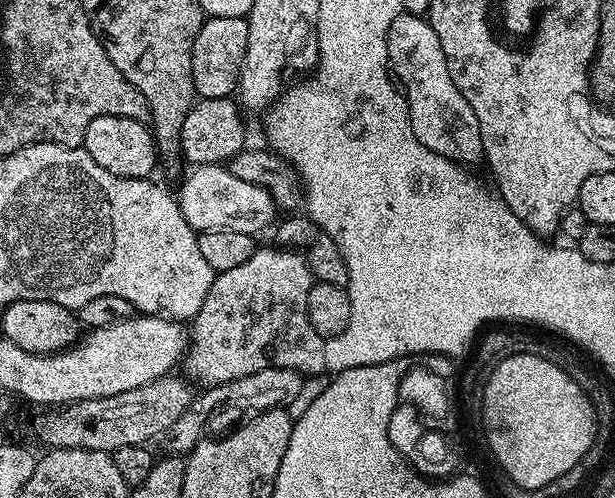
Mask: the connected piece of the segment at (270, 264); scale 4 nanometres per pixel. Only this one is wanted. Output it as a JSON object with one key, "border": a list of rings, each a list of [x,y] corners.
{"border":[[[273,245],[270,246],[264,247],[263,250],[262,247],[255,249],[254,254],[248,256],[248,260],[244,260],[244,264],[240,264],[240,268],[228,268],[228,272],[223,274],[215,273],[212,288],[208,292],[208,296],[204,296],[204,304],[200,304],[200,312],[188,326],[188,345],[184,355],[186,371],[184,371],[184,374],[191,383],[197,384],[202,388],[219,386],[225,382],[240,380],[240,376],[252,376],[252,372],[261,372],[264,368],[288,368],[303,376],[323,373],[326,370],[326,365],[324,364],[324,344],[326,339],[319,336],[316,328],[312,328],[312,324],[308,320],[308,292],[314,286],[316,279],[313,272],[310,271],[309,264],[306,262],[305,253],[297,250],[275,248]]]}

